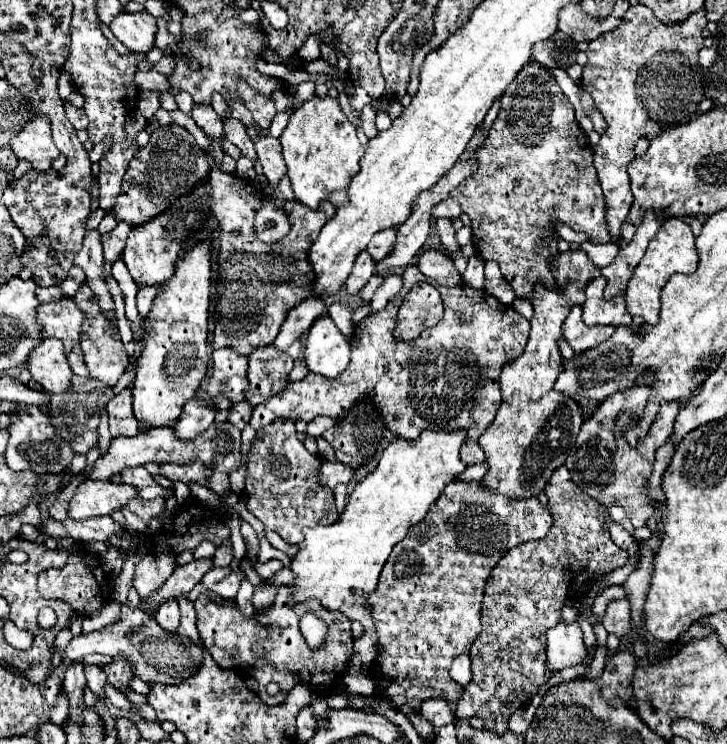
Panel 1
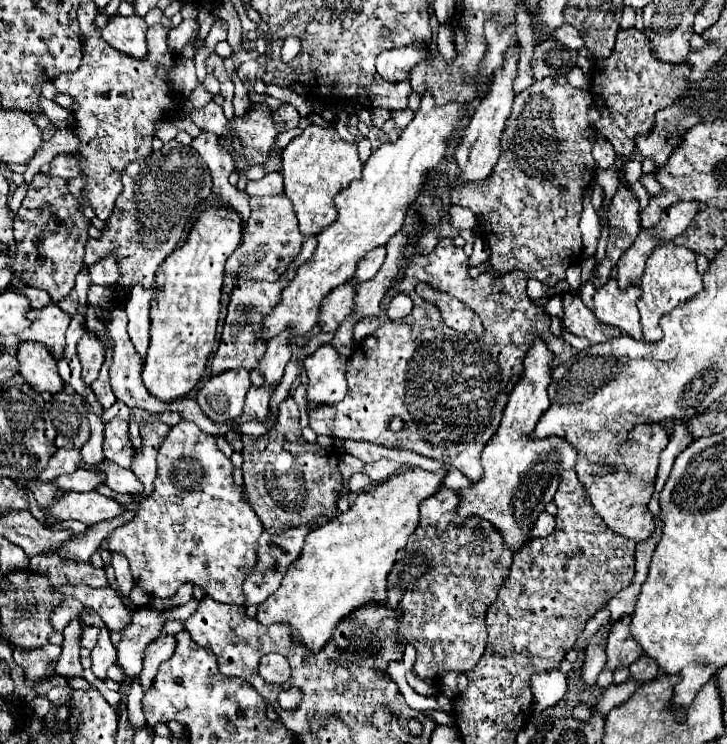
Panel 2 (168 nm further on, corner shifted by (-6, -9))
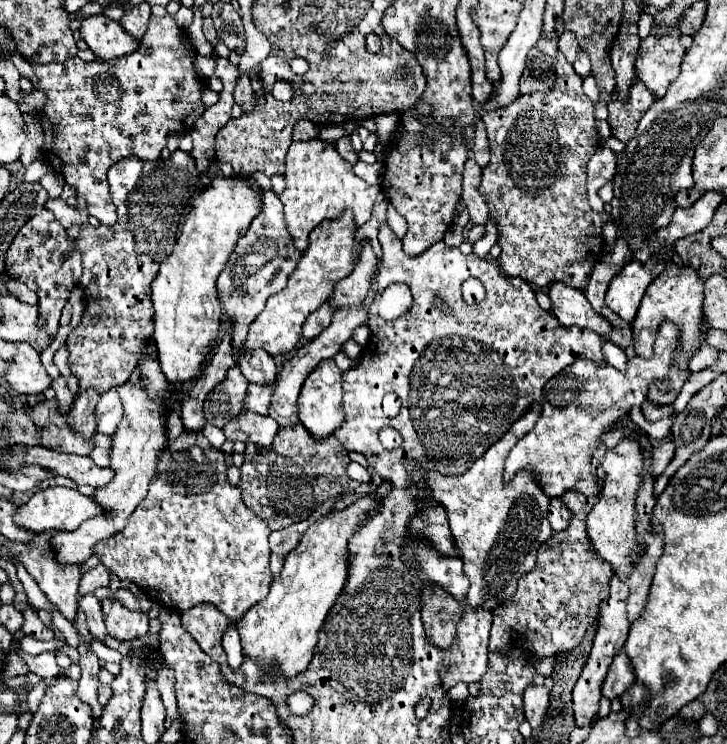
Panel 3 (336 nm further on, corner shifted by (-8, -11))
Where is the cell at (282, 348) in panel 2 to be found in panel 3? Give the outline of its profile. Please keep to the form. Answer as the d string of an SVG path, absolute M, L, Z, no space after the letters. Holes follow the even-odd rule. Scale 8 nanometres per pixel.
M251 383L247 389L247 395L245 395L245 407L243 409L267 415L271 397L273 397L273 383L265 383L265 385Z

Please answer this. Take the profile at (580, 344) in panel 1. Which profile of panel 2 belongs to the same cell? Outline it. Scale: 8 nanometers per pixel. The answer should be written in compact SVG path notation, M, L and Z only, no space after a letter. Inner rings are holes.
M563 293L561 299L563 299L563 327L569 333L585 337L593 343L603 343L621 335L619 329L599 323L593 311L583 305L577 293Z

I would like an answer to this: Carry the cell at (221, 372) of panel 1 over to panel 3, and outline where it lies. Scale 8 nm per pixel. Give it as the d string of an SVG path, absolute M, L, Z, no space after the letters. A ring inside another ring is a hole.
M231 367L227 373L227 379L223 383L219 383L207 395L205 405L203 405L205 419L215 427L225 427L225 423L229 423L229 419L233 419L241 413L247 385L249 385L249 381L245 381L239 367Z

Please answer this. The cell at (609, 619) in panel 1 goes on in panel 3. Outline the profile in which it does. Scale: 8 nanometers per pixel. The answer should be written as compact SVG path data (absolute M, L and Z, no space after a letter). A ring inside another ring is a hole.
M619 651L609 667L609 673L605 677L605 683L603 683L603 695L607 699L615 699L615 697L621 697L623 691L627 691L635 681L635 675L633 675L633 665L629 663L625 651Z

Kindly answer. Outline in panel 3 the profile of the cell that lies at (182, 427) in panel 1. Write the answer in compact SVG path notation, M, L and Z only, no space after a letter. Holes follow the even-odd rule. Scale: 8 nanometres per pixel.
M183 433L161 453L149 493L129 517L125 531L97 543L93 551L121 581L129 579L161 607L183 613L195 605L213 603L229 619L239 621L269 593L269 533L271 529L245 507L239 487L229 483L223 451L211 447L203 433Z

